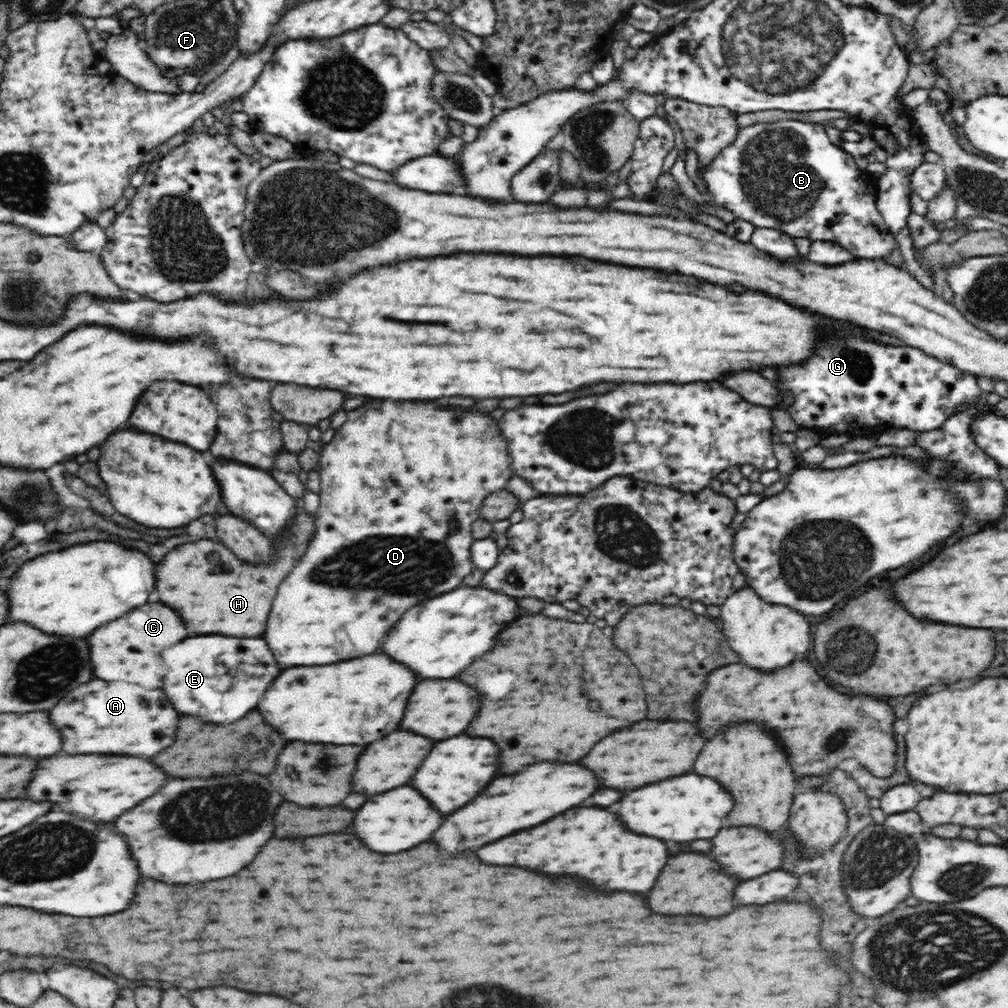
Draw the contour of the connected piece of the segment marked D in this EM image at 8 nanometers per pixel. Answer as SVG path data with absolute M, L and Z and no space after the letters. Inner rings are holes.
M370 400L370 402L364 402L357 408L354 408L351 411L347 412L348 419L339 429L336 429L335 436L332 441L322 449L322 452L319 453L319 462L321 469L319 470L320 476L320 492L318 492L319 496L319 506L317 511L315 512L316 517L316 534L313 535L312 542L310 542L310 546L308 546L308 550L306 550L306 554L302 558L300 558L299 562L292 568L292 574L282 582L282 586L280 586L280 590L278 590L278 596L276 596L276 600L272 602L272 614L270 614L270 620L268 620L268 630L266 630L266 634L264 634L264 640L268 640L268 646L270 646L270 650L278 656L278 662L282 664L282 666L324 666L324 664L332 664L332 662L344 662L344 660L348 660L348 658L360 658L360 656L368 656L368 654L376 654L376 652L380 652L380 642L384 642L384 634L388 634L388 630L392 630L392 626L396 626L396 622L400 622L400 614L404 614L404 606L416 606L416 604L420 605L424 602L424 598L436 598L437 595L446 594L448 591L456 590L456 588L464 585L464 580L466 580L466 576L468 574L472 574L472 570L476 569L476 565L474 565L474 559L472 559L472 544L475 541L474 535L472 535L472 524L481 518L480 516L480 508L482 506L482 502L484 502L484 498L488 498L488 495L494 494L498 490L506 489L506 484L508 484L508 480L514 476L514 472L512 470L512 457L509 456L508 452L508 441L505 440L504 436L501 436L500 427L498 427L498 420L495 420L490 416L489 413L482 412L466 412L466 410L462 410L462 408L452 408L450 404L448 406L442 406L442 404L436 404L436 402L394 402L394 400ZM466 414L472 414L472 416L478 416L480 420L454 420L454 418L458 418L458 416L466 416ZM440 420L444 422L448 422L448 420L452 420L452 424L456 426L456 434L466 434L466 436L432 436L430 432L432 432L432 426L436 426L436 422L438 422L438 426L440 426ZM368 588L372 588L372 590L386 590L386 592L390 592L390 594L400 594L400 596L368 596Z

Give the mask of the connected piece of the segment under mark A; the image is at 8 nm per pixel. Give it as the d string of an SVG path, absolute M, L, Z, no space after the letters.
M92 680L76 688L64 702L56 704L50 714L64 736L64 750L70 754L156 756L176 742L176 726L180 722L178 710L172 710L172 706L164 702L164 690L146 690L142 686L104 680Z

